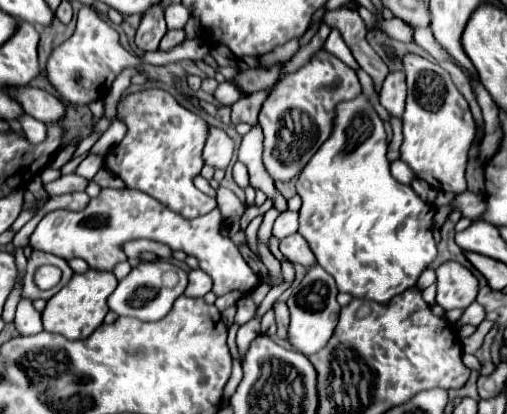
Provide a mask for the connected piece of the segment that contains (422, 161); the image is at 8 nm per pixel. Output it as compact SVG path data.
M406 54L402 64L408 82L408 100L402 116L404 142L400 160L404 160L418 178L440 192L466 192L464 170L468 164L468 148L476 134L470 106L454 86L450 74L436 62L418 54Z

